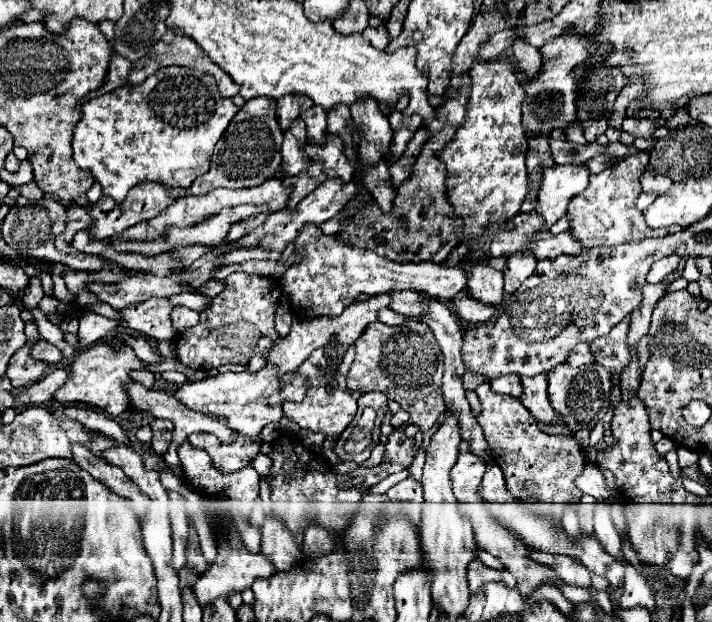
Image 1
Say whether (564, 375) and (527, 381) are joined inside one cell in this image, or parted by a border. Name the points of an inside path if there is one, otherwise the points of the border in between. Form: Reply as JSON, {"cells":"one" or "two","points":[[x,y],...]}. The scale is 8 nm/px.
{"cells":"two","points":[[547,373],[548,400],[552,405],[553,411],[556,411],[561,416],[561,421],[564,421],[565,425]]}

